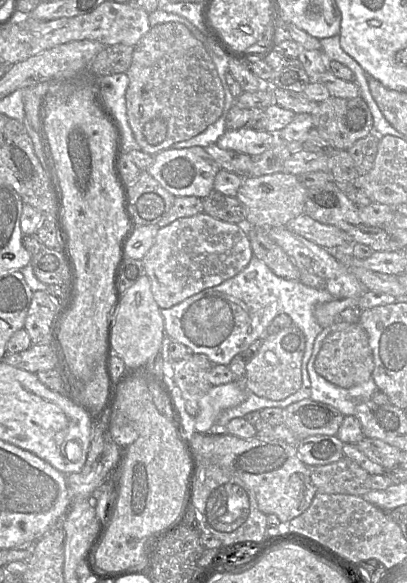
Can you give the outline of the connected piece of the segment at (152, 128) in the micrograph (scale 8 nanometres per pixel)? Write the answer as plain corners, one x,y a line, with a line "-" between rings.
158,24
134,46
132,61
126,72
126,110
128,122
141,151
155,156
175,143
189,140
204,132
222,115
225,95
215,64
202,42
183,24

